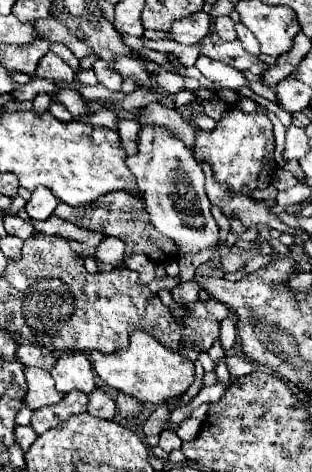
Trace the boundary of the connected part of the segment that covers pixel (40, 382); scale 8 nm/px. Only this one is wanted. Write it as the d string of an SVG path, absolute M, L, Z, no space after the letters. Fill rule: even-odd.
M26 366L24 374L26 374L26 380L28 380L26 404L28 404L30 410L38 410L42 406L56 404L56 402L60 402L64 398L64 394L54 388L54 380L48 374L48 370Z

